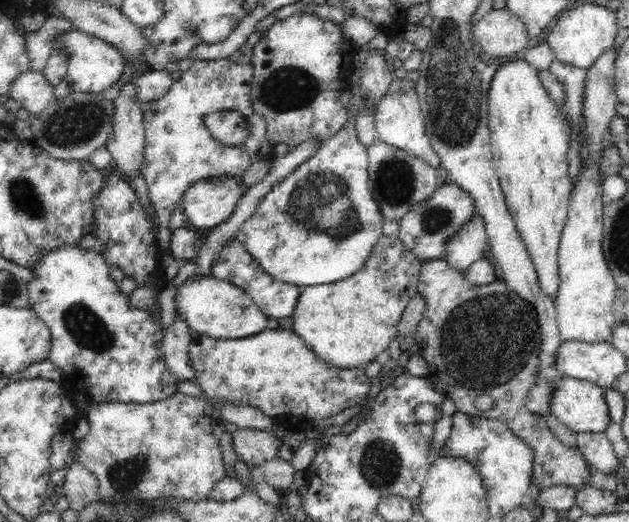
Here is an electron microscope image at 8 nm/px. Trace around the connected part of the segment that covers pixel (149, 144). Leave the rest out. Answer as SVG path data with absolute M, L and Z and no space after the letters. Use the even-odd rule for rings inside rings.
M226 58L220 60L195 60L195 62L184 71L178 80L174 80L170 85L170 90L152 101L148 111L144 112L143 125L145 126L144 139L144 163L140 167L150 198L150 203L154 208L154 217L158 242L168 247L171 243L171 217L175 209L181 207L182 195L194 182L208 178L218 178L222 176L234 176L241 179L248 167L256 164L260 167L269 163L274 158L273 149L267 139L267 122L264 117L257 115L251 103L251 85L253 67L250 61L245 63L235 63L235 60ZM226 110L237 110L247 118L251 126L251 133L248 139L240 145L224 145L216 141L205 125L205 118L211 113Z

